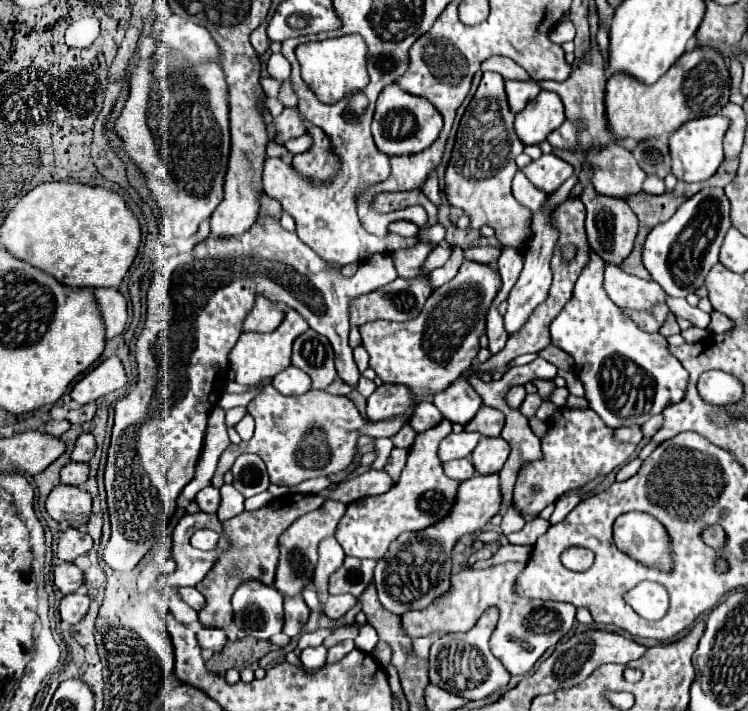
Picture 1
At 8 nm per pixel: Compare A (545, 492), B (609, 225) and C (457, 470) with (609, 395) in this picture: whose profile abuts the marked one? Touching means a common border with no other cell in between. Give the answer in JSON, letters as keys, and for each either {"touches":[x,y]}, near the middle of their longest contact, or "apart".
{"A":{"touches":[601,418]},"B":{"touches":[598,254]},"C":"apart"}

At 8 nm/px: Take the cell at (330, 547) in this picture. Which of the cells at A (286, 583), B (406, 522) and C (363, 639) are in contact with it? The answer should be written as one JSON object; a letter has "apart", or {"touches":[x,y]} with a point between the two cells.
{"A":{"touches":[317,554]},"B":{"touches":[340,545]},"C":"apart"}

